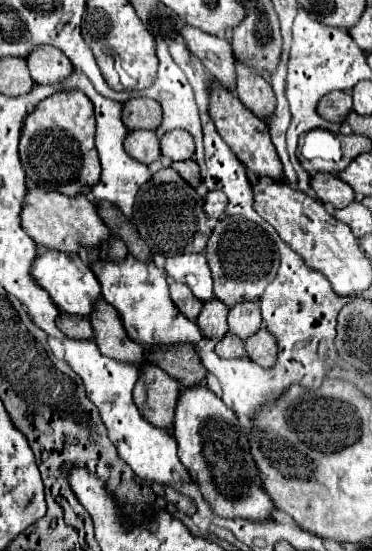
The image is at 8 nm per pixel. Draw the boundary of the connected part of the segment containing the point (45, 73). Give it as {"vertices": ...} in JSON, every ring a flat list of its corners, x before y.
{"vertices":[[42,46,36,48,28,58,28,68,30,76,34,78,36,84,50,84,50,82,62,82,62,78,70,76,74,72,74,66,70,60,52,46]]}

